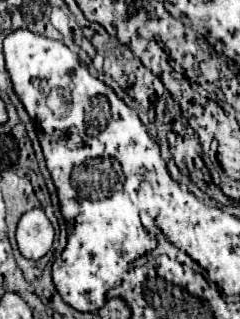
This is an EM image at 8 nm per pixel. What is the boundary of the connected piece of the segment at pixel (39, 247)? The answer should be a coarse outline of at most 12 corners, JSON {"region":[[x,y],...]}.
{"region":[[43,209],[27,211],[17,223],[17,247],[41,259],[55,231]]}

